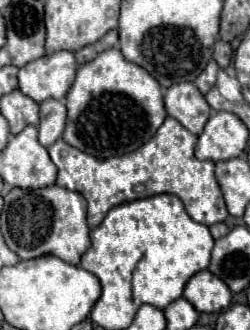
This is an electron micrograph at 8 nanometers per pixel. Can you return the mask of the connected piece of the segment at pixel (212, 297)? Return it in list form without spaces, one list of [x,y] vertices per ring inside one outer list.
[[[204,269],[190,277],[184,287],[184,297],[194,305],[196,311],[214,313],[230,305],[232,291],[228,289],[228,285],[224,285],[224,281],[220,281],[220,277]]]

